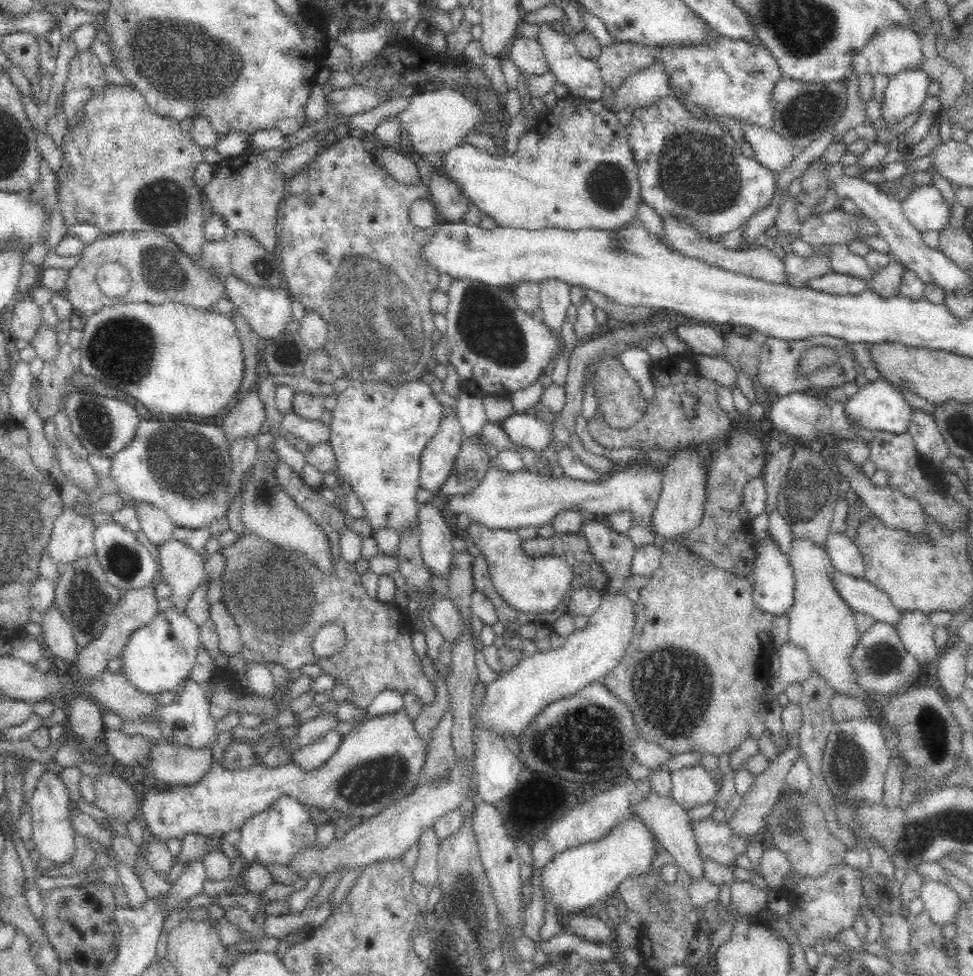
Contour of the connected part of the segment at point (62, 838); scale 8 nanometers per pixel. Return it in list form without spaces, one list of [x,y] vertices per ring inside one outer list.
[[[46,771],[37,780],[35,789],[29,799],[32,819],[32,842],[41,858],[52,862],[68,862],[74,854],[74,829],[69,816],[68,788],[57,774]]]

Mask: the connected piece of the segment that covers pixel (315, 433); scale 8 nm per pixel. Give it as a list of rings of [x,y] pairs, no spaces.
[[[293,410],[282,414],[281,427],[300,440],[306,440],[311,446],[326,443],[329,440],[329,425],[319,420],[304,420]]]

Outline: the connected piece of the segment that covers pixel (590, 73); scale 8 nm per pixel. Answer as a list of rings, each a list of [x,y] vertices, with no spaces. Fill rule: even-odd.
[[[539,24],[540,33],[538,34],[538,43],[548,60],[550,72],[556,77],[560,84],[564,84],[569,90],[569,94],[584,100],[596,100],[603,98],[603,78],[602,68],[597,61],[590,61],[583,58],[576,49],[575,43],[568,34],[556,32],[550,24]]]

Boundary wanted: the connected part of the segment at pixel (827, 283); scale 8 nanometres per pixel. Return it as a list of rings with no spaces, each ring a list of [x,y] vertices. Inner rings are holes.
[[[829,273],[819,278],[807,280],[805,287],[817,289],[818,292],[830,293],[832,296],[854,296],[870,289],[869,283],[865,280],[837,273]]]

